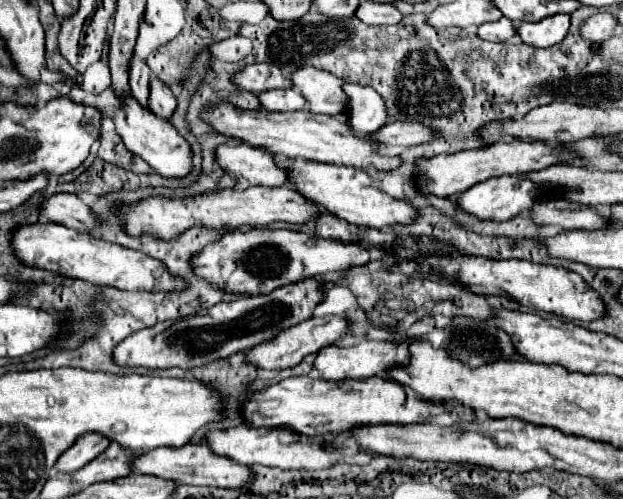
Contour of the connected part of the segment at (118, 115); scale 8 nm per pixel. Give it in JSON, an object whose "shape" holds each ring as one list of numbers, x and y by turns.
{"shape":[[71,83,71,85,73,85,73,89,71,89,69,97,73,101,77,101,77,103,95,105,103,115,109,115,113,119,115,129,121,135,125,147,131,153,135,153,141,159,145,159,159,175,163,175,163,177,179,177,181,179,181,177,185,177,185,175,189,175,193,171,193,149,187,143,187,139,181,137,177,133,177,129,169,121,153,117,153,113,147,111,147,109,143,109,131,95,127,95,125,101,119,101,113,95,111,89,103,91,101,95,91,95,87,91,81,91,75,83]]}

